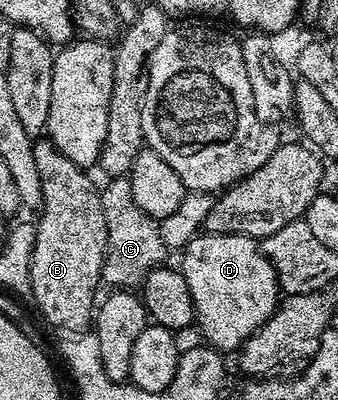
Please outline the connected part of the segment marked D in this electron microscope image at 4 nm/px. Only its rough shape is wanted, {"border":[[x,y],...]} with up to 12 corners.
{"border":[[202,232],[182,275],[196,326],[237,351],[278,309],[259,239]]}

